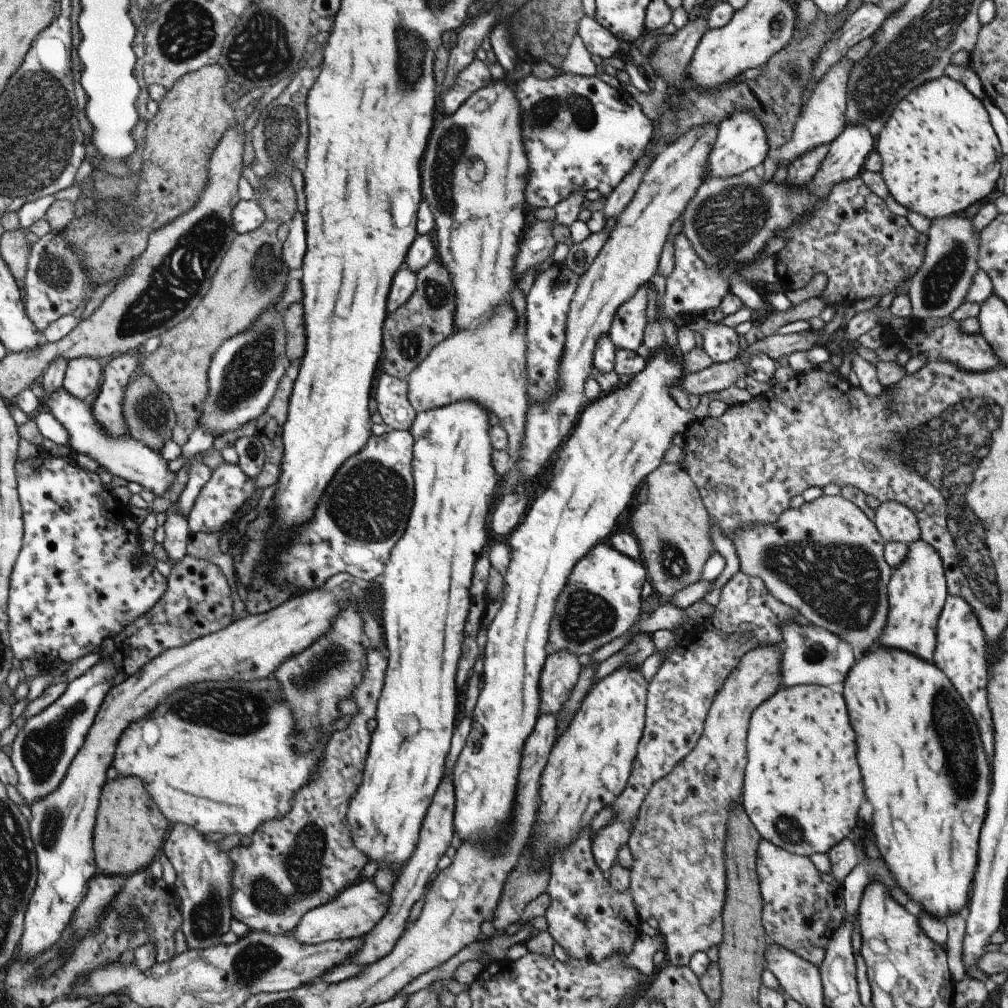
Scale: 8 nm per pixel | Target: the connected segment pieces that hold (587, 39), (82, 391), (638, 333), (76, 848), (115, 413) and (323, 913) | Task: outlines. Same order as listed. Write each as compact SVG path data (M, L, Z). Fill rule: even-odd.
M582 15L576 26L576 32L590 55L599 56L604 63L615 60L619 56L618 38L606 28L599 26L594 18Z
M77 357L68 361L62 380L62 389L77 400L91 396L101 378L101 368L96 359Z
M650 281L643 282L637 292L615 310L607 336L616 349L635 351L642 344L649 284Z
M315 588L315 590L309 590L309 592L302 592L297 594L292 594L283 604L279 604L277 608L272 608L269 612L257 613L254 615L241 615L240 618L236 621L233 621L229 626L218 630L217 632L208 634L207 636L202 636L201 638L197 638L197 640L193 640L193 642L189 642L189 644L185 644L185 646L181 646L181 648L170 648L165 650L165 652L161 652L159 656L156 656L151 660L151 662L147 662L143 668L139 668L139 672L135 672L133 676L125 677L121 683L112 686L109 689L109 692L105 695L103 702L99 705L99 710L97 710L97 714L93 719L93 724L89 727L87 734L85 735L85 740L83 740L83 744L81 744L81 748L75 754L75 758L71 760L69 766L67 767L67 772L65 772L65 776L63 776L63 780L59 783L59 786L47 794L47 796L43 796L41 800L37 800L37 802L33 802L30 808L31 819L28 822L29 832L36 856L36 883L35 888L33 889L33 894L31 894L31 898L27 903L27 910L25 910L25 914L23 917L23 930L21 933L21 938L19 939L19 944L17 946L15 956L11 959L11 961L16 957L17 960L21 960L21 962L25 962L25 960L33 960L33 958L37 958L41 952L45 952L47 948L51 948L59 938L61 938L61 934L63 934L63 930L67 928L67 924L71 920L71 916L73 911L79 903L83 900L83 897L86 893L86 884L87 881L97 873L97 866L95 866L95 862L93 860L93 846L92 846L92 838L93 838L93 827L95 826L95 815L97 810L97 798L99 798L99 790L101 790L101 786L103 786L103 782L105 782L105 770L109 768L109 762L111 762L111 754L113 754L113 746L115 746L115 740L119 738L119 734L121 734L121 730L131 722L131 720L137 720L139 716L143 716L143 712L149 712L165 694L169 694L171 690L175 692L177 688L183 688L183 686L189 686L189 684L197 684L197 682L225 682L228 680L243 680L243 682L251 682L252 680L263 680L271 675L271 672L275 670L278 664L281 664L285 658L291 658L291 656L295 656L299 654L302 650L305 650L307 646L313 644L317 638L321 638L329 628L331 628L331 622L333 622L333 618L341 612L341 608L343 606L349 606L349 595L348 590L344 591L340 588L334 588L329 590L329 592L325 592L325 590L320 590L320 588Z
M141 350L125 353L116 358L111 358L103 368L103 380L99 386L99 392L93 404L91 404L91 414L97 420L97 424L111 436L129 436L127 424L123 420L124 388L130 378L139 369L139 358L143 356Z
M358 880L339 892L333 900L307 911L295 925L291 936L299 944L321 944L332 940L357 938L369 932L381 920L389 904L389 896L379 892L370 880Z

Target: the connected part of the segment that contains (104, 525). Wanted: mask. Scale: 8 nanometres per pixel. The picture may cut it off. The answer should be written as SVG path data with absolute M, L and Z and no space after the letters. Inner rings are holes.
M37 454L29 460L16 462L14 466L17 496L21 508L21 518L23 520L23 536L21 537L21 548L17 553L17 558L13 562L13 568L9 575L9 590L7 591L7 630L9 634L9 648L15 660L29 660L34 658L39 666L48 668L58 662L71 663L73 660L89 653L102 654L101 643L106 638L112 638L121 632L127 624L131 624L135 618L143 616L165 594L167 588L166 578L163 577L155 568L151 566L143 552L139 540L137 528L139 525L131 519L131 512L120 506L115 497L108 492L104 485L99 481L99 476L95 472L85 472L77 465L65 462L63 458L55 456L43 456ZM131 558L139 558L139 564L131 564Z

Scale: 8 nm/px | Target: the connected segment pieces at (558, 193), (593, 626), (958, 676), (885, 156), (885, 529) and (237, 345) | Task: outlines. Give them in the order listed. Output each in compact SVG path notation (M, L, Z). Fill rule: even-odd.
M564 71L550 79L536 79L533 75L526 75L515 86L521 140L529 170L523 196L525 202L533 208L554 208L571 192L598 190L601 197L607 197L623 180L623 176L631 172L637 158L651 140L653 121L641 112L641 104L637 104L627 91L609 86L597 75L583 76Z
M607 541L589 548L589 552L575 562L567 584L559 592L555 616L551 618L551 630L547 636L551 654L553 650L565 650L576 657L591 654L627 632L641 615L639 594L645 580L643 563L623 556Z
M949 594L945 597L945 602L937 626L935 626L935 648L932 654L932 662L945 674L951 686L957 690L961 700L967 704L967 710L977 722L981 744L985 750L987 760L991 762L993 756L993 730L991 730L991 716L989 716L989 706L986 699L987 686L987 665L986 665L986 645L983 630L977 622L977 616L973 614L971 606L959 598Z
M945 75L935 78L935 80L925 82L925 84L917 86L917 88L913 88L909 94L905 94L905 96L899 100L897 106L895 106L895 110L889 114L889 118L887 118L885 124L883 124L883 128L879 130L877 138L874 138L873 149L881 158L880 174L883 178L883 182L885 182L889 196L891 196L895 202L901 204L903 208L906 208L907 211L922 214L925 218L930 220L957 214L957 212L965 210L972 204L977 204L979 200L983 200L983 198L995 188L996 180L999 180L999 177L1001 177L999 159L1002 156L1002 152L998 138L989 122L989 116L987 116L987 112L985 112L985 107L971 92L965 90L963 84L959 84L959 82L947 78Z
M899 502L880 503L874 510L873 524L884 542L910 545L920 538L915 514Z
M269 308L269 312L259 314L257 320L245 330L235 336L225 340L215 350L207 370L207 394L201 406L201 414L197 418L196 426L203 426L207 432L213 434L213 438L218 438L227 431L238 430L243 424L250 420L257 420L261 412L265 410L267 402L273 398L275 386L281 378L281 374L287 368L287 360L283 354L283 344L285 344L285 334L281 326L281 316L283 312L275 312Z

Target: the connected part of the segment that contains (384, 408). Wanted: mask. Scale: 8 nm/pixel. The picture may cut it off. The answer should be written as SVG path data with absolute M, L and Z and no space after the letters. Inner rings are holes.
M381 374L375 384L375 400L377 412L388 430L408 431L411 428L416 414L407 400L406 379Z

